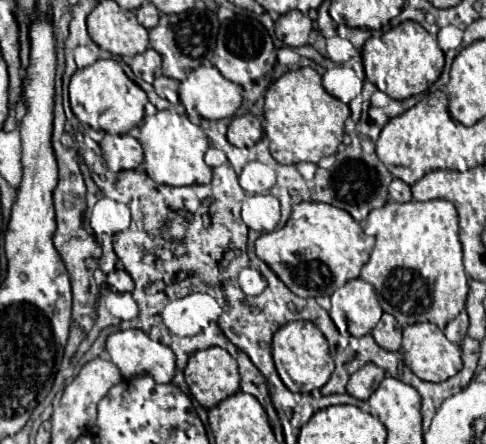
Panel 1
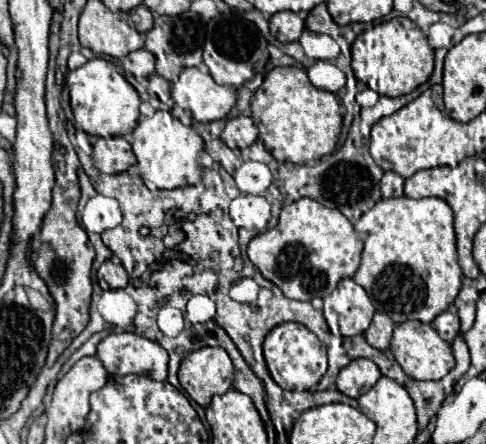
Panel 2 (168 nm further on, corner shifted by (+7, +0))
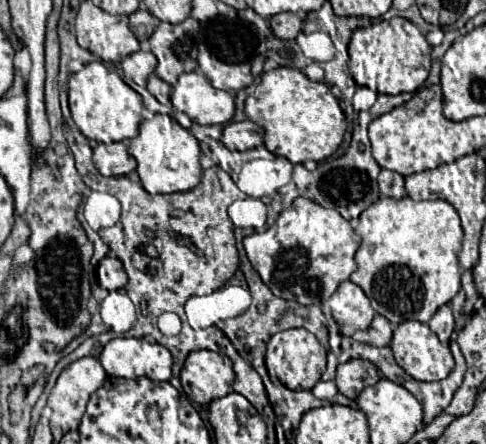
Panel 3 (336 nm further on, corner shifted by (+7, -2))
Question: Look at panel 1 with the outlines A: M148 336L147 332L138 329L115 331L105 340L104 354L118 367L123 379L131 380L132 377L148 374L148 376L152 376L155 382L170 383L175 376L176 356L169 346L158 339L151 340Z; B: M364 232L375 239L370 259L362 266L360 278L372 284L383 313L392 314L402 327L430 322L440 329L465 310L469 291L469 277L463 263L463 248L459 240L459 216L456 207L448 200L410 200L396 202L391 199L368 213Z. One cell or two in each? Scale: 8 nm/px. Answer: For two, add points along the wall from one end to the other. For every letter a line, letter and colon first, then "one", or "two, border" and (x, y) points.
A: one
B: one

